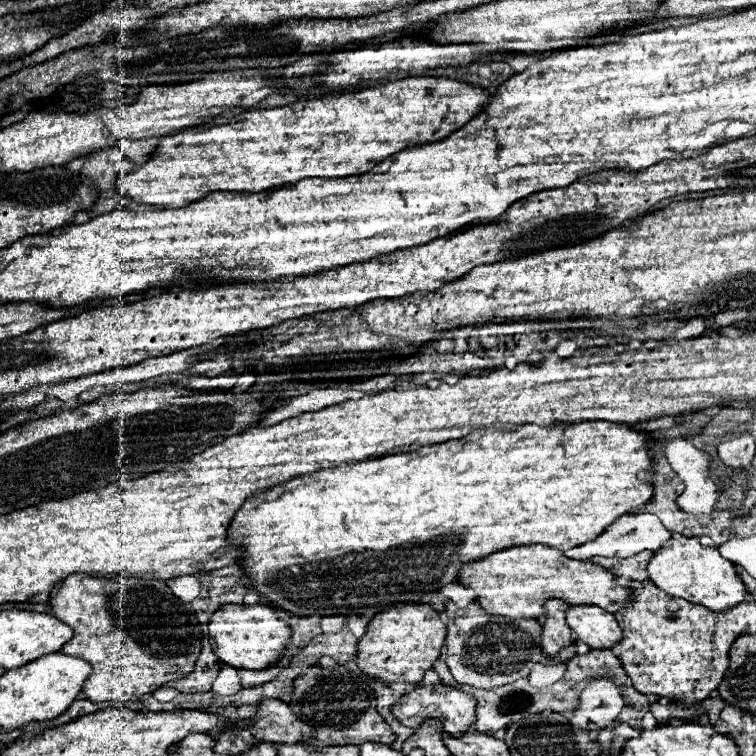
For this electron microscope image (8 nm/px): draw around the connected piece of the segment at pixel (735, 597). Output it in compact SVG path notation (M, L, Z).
M683 536L669 538L665 546L655 552L647 570L653 584L661 588L665 594L685 598L713 612L723 612L749 600L749 592L743 580L737 576L735 566L729 564L729 560L725 560L717 548L701 546L699 538L683 538Z

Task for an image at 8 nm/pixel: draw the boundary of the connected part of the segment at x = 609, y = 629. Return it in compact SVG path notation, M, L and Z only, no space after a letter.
M571 606L567 624L577 640L589 644L589 648L613 648L623 636L615 616L599 606Z

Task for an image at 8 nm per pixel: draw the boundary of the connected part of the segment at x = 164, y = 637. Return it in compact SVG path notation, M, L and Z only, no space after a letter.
M71 574L55 588L49 604L53 608L53 614L69 624L75 632L75 636L61 648L61 652L83 658L93 666L93 674L83 684L83 694L91 702L139 700L141 696L155 692L167 682L193 672L195 662L201 654L201 624L195 612L187 604L185 614L185 604L173 592L169 594L169 586L163 580L107 580L93 578L89 574Z

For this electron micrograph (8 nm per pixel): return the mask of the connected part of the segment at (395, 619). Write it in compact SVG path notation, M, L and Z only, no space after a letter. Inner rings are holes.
M397 604L371 618L357 644L357 664L363 674L383 684L421 682L423 674L439 658L445 634L445 624L429 604Z

